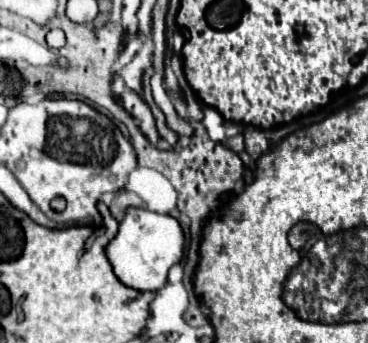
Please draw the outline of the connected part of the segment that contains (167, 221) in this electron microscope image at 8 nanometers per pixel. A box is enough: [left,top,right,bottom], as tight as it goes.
[106,207,184,291]

